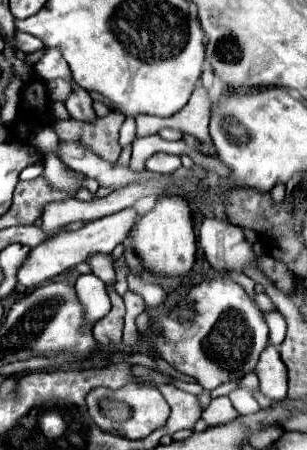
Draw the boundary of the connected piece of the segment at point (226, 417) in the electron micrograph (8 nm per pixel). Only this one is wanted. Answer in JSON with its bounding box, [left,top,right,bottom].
[202,396,238,426]

